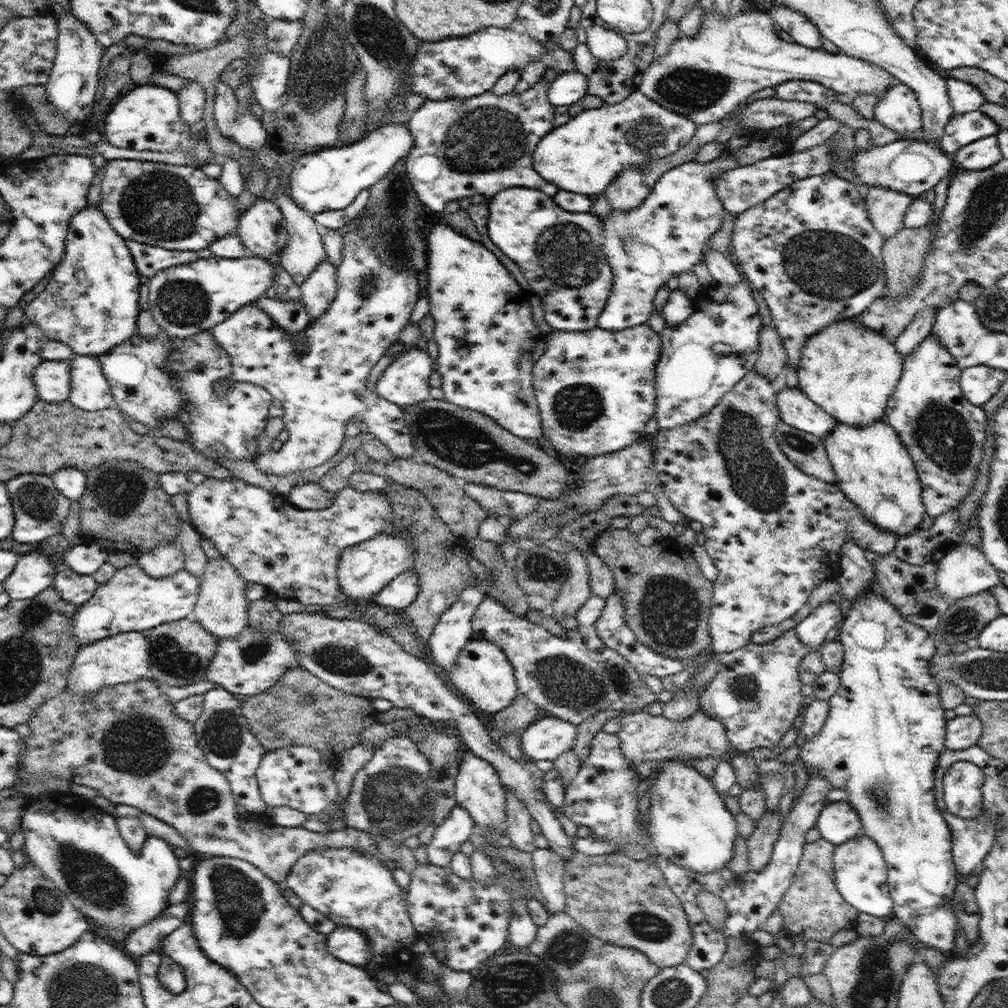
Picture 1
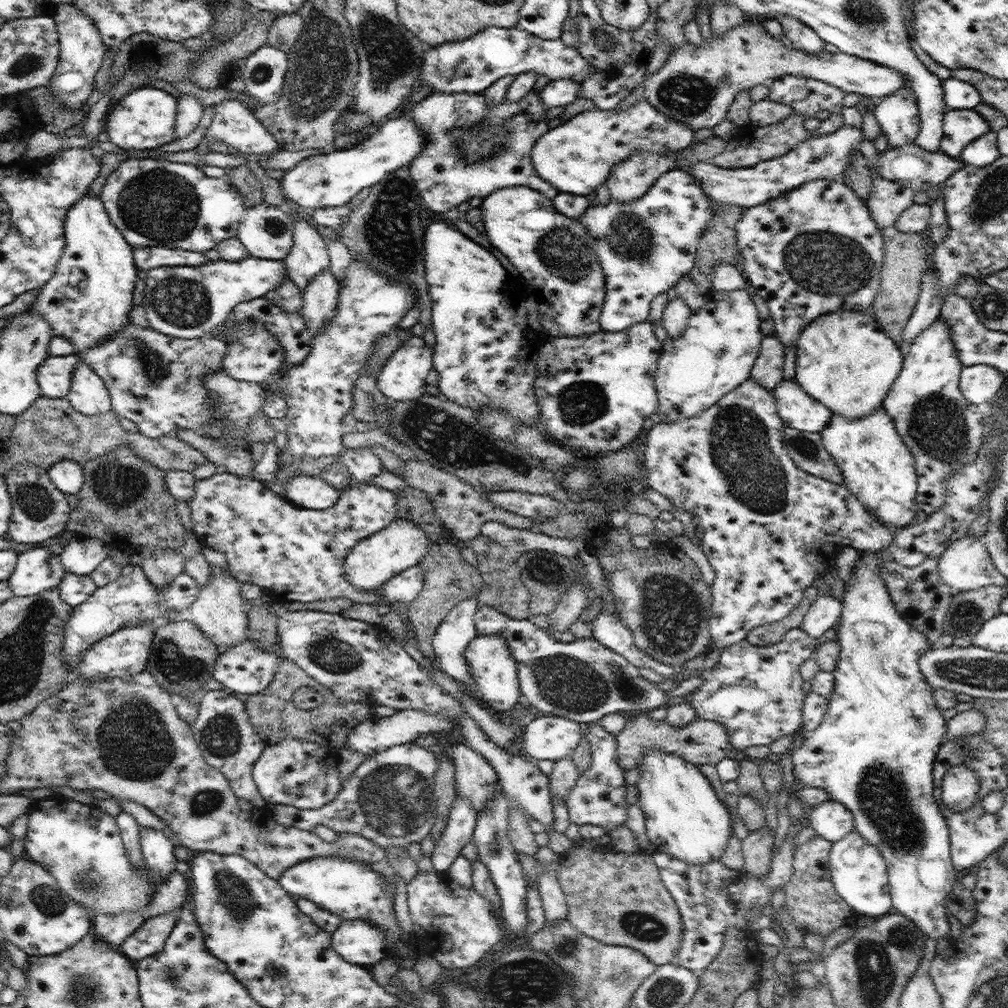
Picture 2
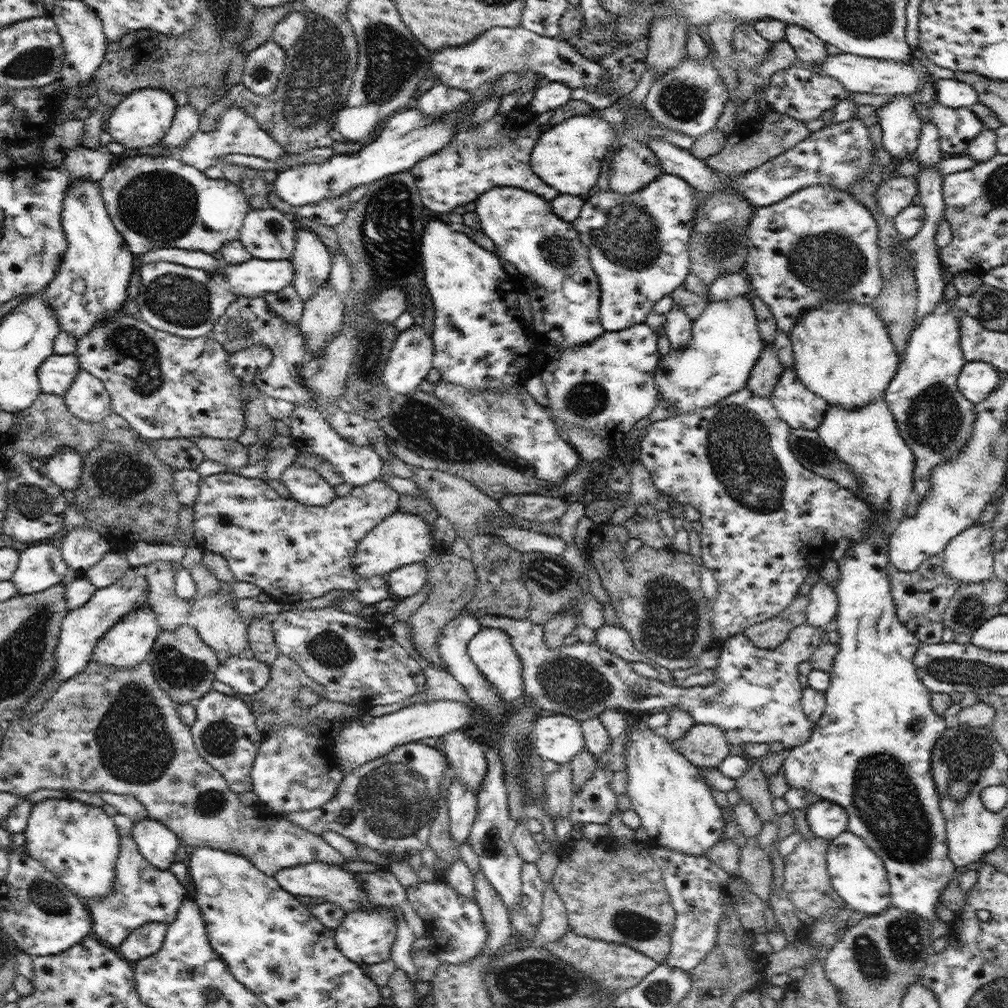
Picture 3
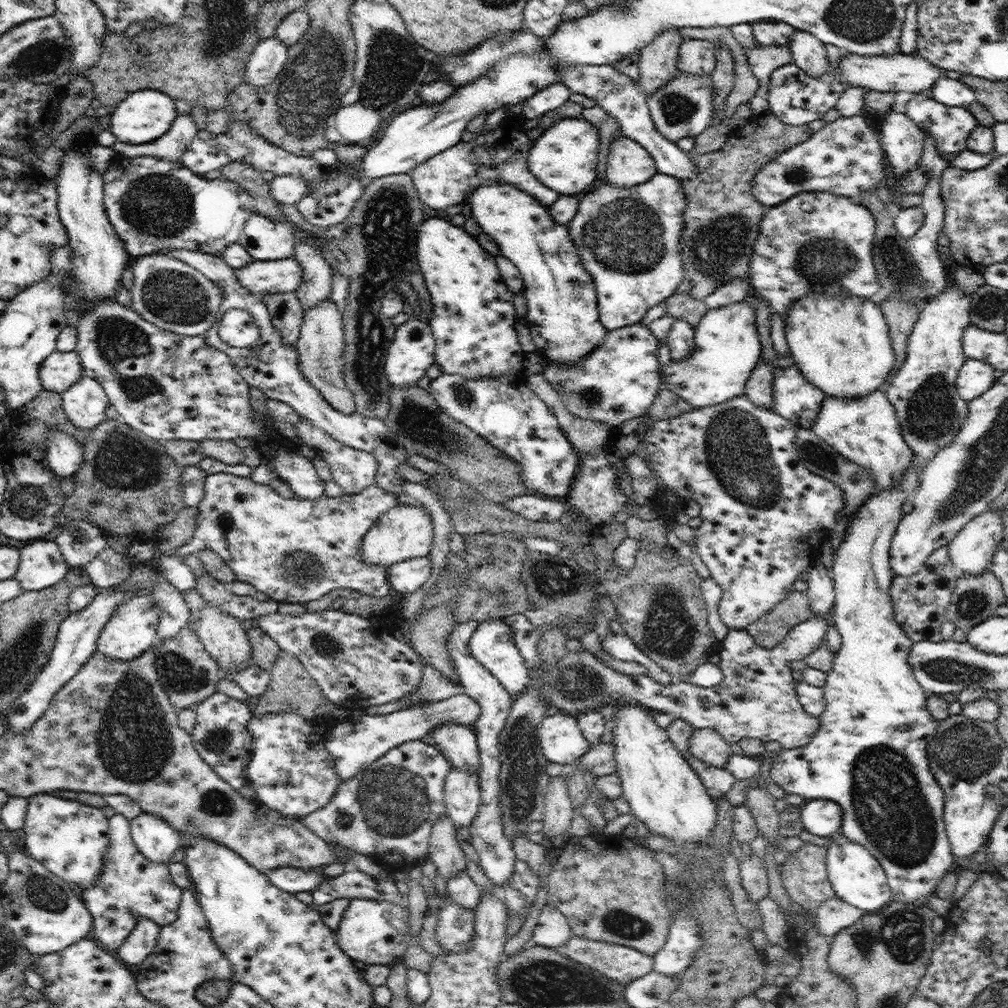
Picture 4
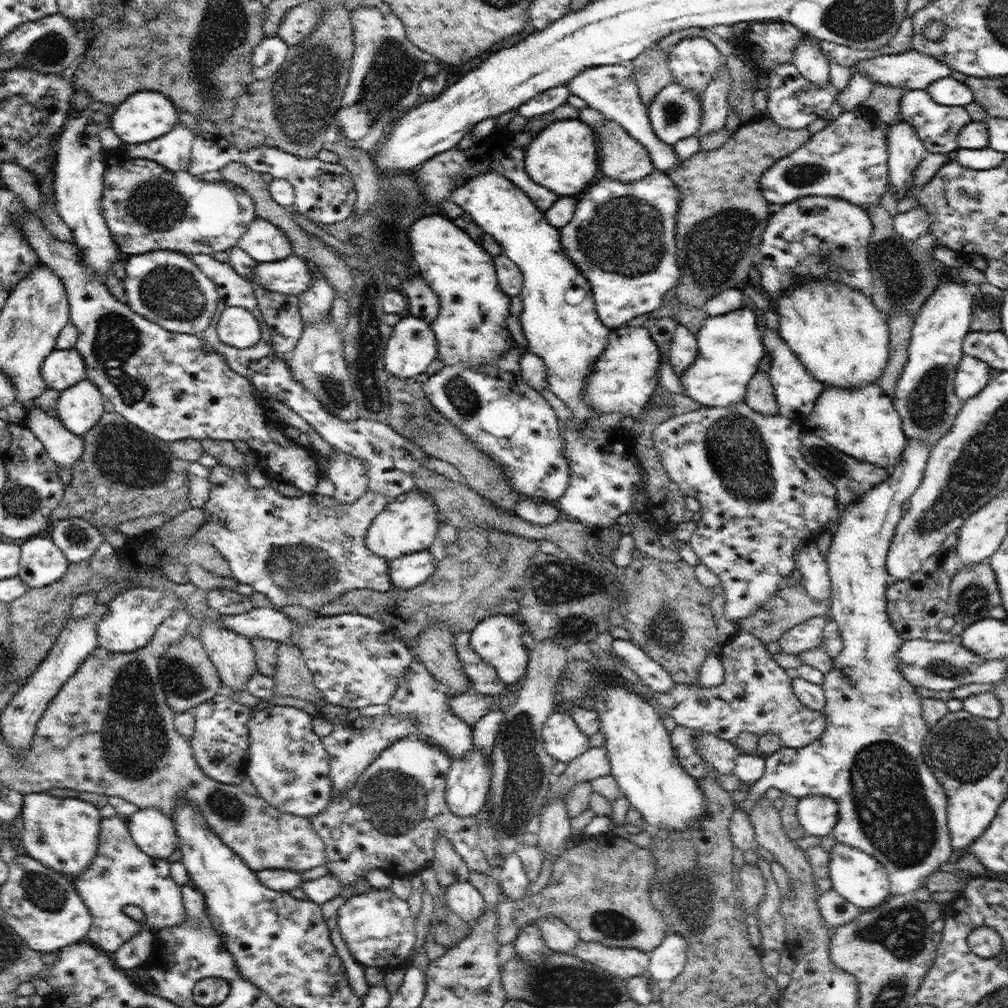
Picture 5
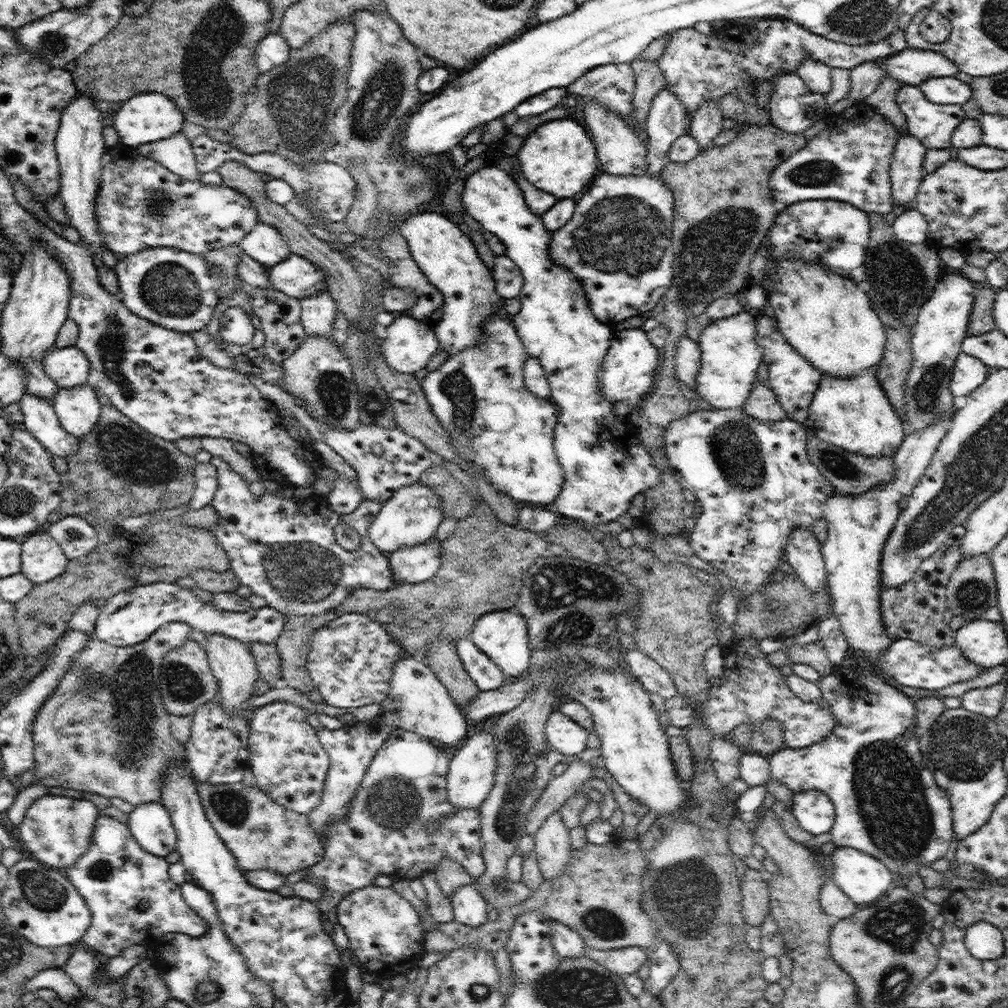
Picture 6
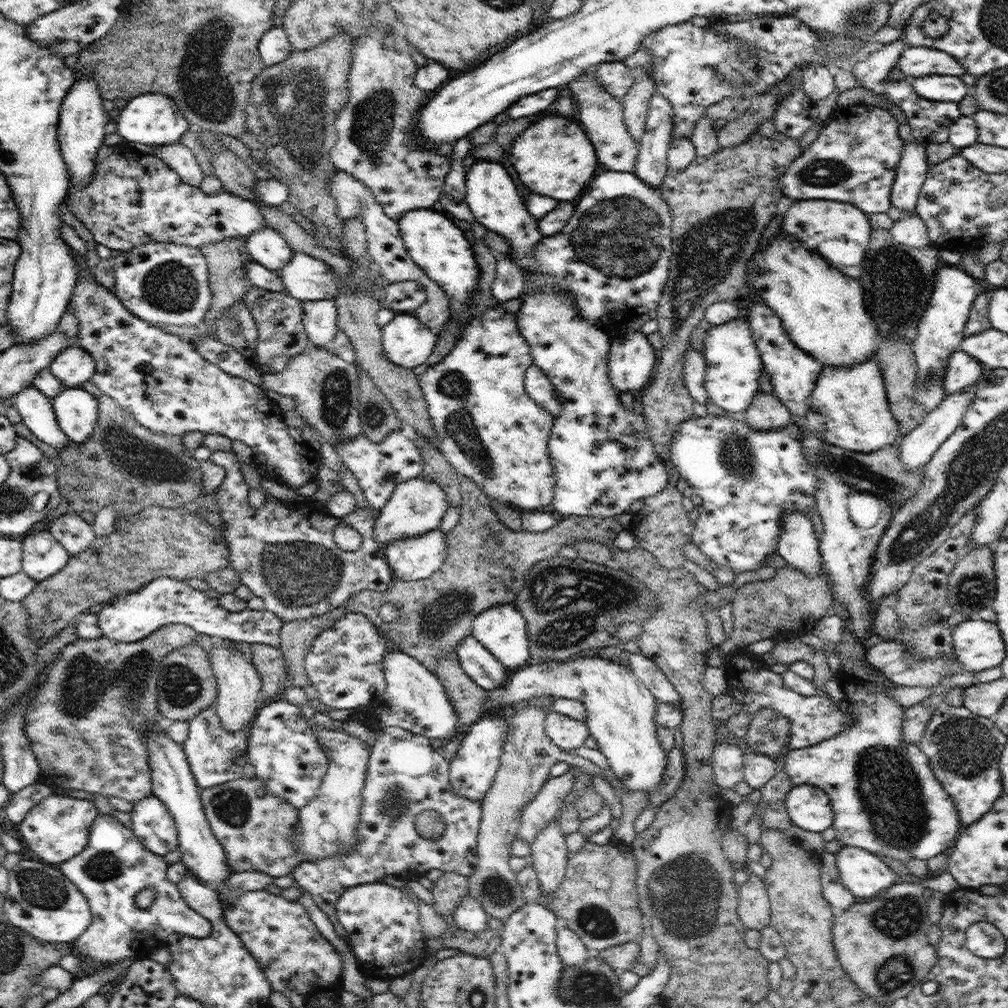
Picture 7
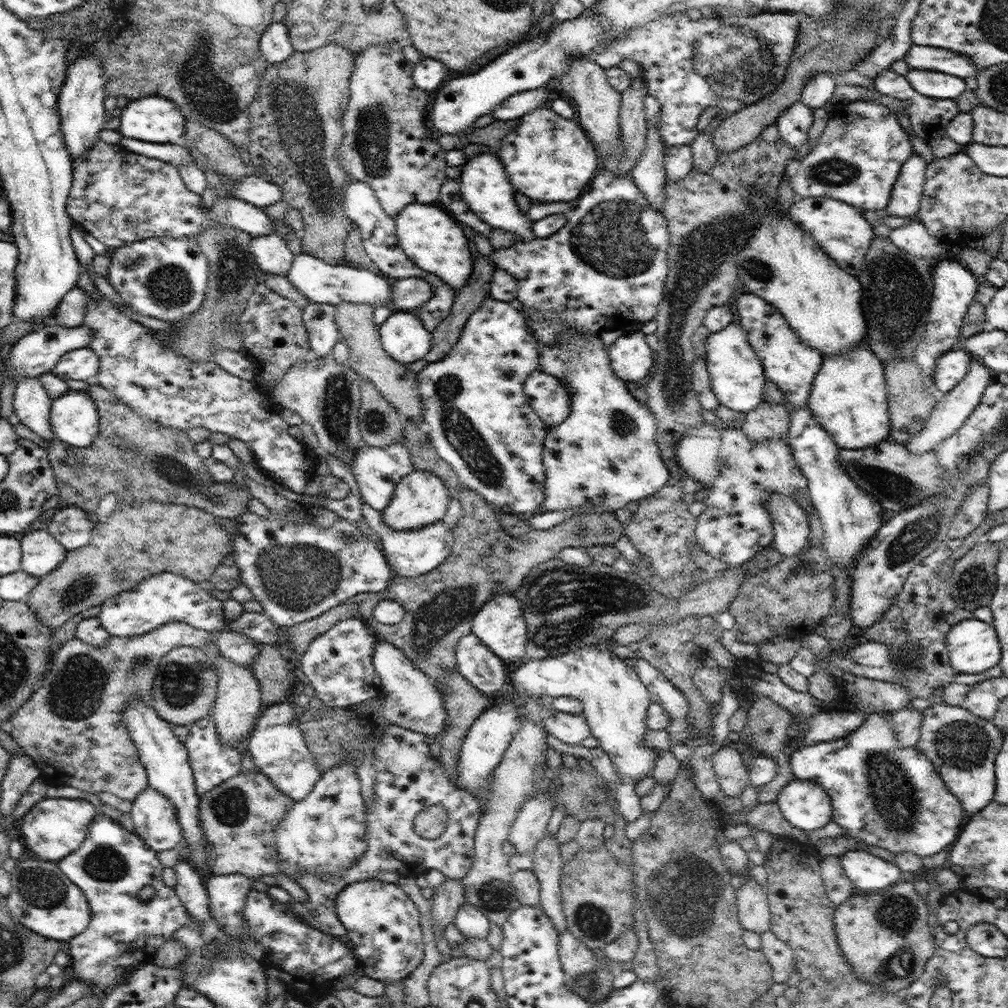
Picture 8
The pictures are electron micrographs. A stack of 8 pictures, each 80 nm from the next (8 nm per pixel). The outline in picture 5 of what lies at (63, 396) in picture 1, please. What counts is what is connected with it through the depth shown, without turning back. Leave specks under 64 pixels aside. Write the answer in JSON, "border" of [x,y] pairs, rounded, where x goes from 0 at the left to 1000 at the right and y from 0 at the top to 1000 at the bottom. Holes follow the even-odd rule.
{"border":[[[75,344],[54,346],[44,356],[41,372],[50,386],[59,389],[86,376],[83,356]]]}

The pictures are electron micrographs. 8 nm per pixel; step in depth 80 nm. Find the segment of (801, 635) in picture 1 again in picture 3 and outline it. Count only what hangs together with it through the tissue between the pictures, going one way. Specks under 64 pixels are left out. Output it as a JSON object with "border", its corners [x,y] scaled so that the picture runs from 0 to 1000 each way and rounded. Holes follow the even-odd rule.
{"border":[[[813,573],[806,581],[802,593],[801,617],[806,622],[812,622],[815,626],[820,626],[826,621],[831,604],[831,593],[828,583],[825,583],[818,574]]]}

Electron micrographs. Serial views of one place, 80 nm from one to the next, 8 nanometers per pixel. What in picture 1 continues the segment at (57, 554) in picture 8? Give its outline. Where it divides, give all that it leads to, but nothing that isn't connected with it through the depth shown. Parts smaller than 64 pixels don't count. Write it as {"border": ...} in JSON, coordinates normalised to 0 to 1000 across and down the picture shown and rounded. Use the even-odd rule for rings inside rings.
{"border":[[[42,548],[20,550],[14,565],[3,578],[11,595],[34,593],[53,582],[56,564],[48,553]]]}

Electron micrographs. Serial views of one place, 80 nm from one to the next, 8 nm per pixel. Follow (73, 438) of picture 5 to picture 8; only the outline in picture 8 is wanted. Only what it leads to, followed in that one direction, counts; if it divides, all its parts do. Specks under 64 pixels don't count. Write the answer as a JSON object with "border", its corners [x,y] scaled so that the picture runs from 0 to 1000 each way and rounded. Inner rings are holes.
{"border":[[[24,374],[16,380],[13,405],[21,419],[38,433],[51,438],[55,431],[50,419],[53,395],[48,393],[38,374]]]}

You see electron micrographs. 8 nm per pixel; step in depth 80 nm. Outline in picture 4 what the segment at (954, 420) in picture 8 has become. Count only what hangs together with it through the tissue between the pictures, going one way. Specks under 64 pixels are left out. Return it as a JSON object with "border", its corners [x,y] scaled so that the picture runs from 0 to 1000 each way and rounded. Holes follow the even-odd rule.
{"border":[[[908,458],[898,466],[894,479],[890,484],[878,484],[877,486],[870,486],[845,512],[845,516],[840,523],[839,531],[831,549],[826,552],[826,563],[823,564],[825,575],[827,575],[828,597],[825,602],[825,607],[822,610],[823,618],[831,625],[835,639],[826,654],[825,665],[820,668],[819,679],[816,681],[816,689],[818,694],[818,703],[813,712],[813,720],[812,726],[808,728],[806,734],[797,741],[777,743],[774,749],[770,749],[766,755],[766,762],[764,763],[764,770],[761,774],[770,776],[775,780],[780,788],[796,789],[800,793],[819,793],[829,796],[835,803],[836,813],[833,826],[840,829],[844,834],[859,840],[863,847],[873,855],[876,863],[880,869],[880,876],[885,884],[885,889],[888,893],[892,893],[897,897],[910,897],[911,899],[919,898],[918,895],[922,889],[928,887],[929,880],[935,875],[938,866],[946,864],[948,859],[946,857],[946,848],[943,844],[941,833],[939,832],[939,825],[938,824],[938,815],[936,809],[937,802],[937,785],[927,770],[925,770],[925,763],[923,762],[919,741],[921,740],[922,732],[929,727],[932,716],[929,716],[923,705],[919,702],[921,688],[913,681],[909,675],[903,659],[901,658],[901,650],[903,650],[903,642],[905,642],[904,633],[897,629],[897,625],[891,620],[887,613],[887,605],[885,601],[883,583],[887,573],[887,567],[884,564],[882,556],[884,543],[884,536],[889,528],[891,519],[897,511],[894,502],[899,497],[899,493],[913,480],[913,468]]]}

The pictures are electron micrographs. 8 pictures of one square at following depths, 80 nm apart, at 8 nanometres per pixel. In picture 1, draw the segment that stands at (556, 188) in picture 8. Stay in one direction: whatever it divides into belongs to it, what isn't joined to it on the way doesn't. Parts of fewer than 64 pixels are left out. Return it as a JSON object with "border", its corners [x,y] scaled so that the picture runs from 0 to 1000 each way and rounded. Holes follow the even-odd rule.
{"border":[[[633,89],[625,93],[619,101],[581,109],[567,116],[562,123],[549,127],[532,145],[528,161],[538,177],[542,177],[544,181],[552,183],[558,188],[581,193],[596,192],[596,190],[600,190],[601,185],[609,177],[612,177],[617,170],[625,168],[627,164],[639,164],[639,162],[651,160],[653,157],[665,155],[681,146],[688,136],[690,129],[691,124],[685,117],[659,108]]]}

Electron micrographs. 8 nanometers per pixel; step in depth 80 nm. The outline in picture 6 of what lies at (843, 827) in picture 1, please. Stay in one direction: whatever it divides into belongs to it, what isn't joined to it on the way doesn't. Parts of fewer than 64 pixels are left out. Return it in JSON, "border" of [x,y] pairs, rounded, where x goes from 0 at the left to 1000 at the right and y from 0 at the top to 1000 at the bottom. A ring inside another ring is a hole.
{"border":[[[813,784],[788,786],[786,804],[795,821],[807,828],[821,826],[828,816],[827,797]]]}

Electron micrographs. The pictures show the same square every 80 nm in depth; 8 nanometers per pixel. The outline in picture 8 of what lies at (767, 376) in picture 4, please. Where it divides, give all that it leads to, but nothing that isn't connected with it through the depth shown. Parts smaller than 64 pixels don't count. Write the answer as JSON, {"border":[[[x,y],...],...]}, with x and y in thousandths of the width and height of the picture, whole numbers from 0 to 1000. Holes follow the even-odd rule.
{"border":[[[754,398],[750,405],[740,410],[735,426],[745,438],[763,438],[780,435],[785,413],[782,403]]]}

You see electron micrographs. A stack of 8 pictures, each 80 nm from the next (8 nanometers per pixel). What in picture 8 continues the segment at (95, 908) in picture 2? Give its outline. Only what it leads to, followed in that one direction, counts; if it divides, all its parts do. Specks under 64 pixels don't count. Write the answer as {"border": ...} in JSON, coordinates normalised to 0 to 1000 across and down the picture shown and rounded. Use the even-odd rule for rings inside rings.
{"border":[[[148,780],[133,794],[128,806],[135,827],[155,845],[169,843],[182,835],[175,803],[160,786]],[[44,792],[23,810],[20,829],[26,841],[41,853],[58,855],[66,847],[77,843],[88,826],[89,816],[97,805],[85,793]]]}

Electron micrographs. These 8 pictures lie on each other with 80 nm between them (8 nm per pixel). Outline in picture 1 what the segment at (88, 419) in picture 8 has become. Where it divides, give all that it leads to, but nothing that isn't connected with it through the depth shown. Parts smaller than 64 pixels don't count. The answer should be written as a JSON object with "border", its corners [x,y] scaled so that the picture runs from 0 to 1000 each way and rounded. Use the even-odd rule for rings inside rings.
{"border":[[[73,352],[69,357],[70,390],[73,403],[86,408],[96,408],[112,402],[107,377],[95,352]]]}

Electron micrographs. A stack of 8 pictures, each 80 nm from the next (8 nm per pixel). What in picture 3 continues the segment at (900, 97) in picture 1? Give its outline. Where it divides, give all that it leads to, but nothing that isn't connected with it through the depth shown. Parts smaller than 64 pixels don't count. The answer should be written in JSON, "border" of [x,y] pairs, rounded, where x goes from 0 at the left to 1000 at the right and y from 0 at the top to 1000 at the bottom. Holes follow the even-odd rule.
{"border":[[[886,97],[879,105],[875,105],[871,120],[875,128],[875,145],[888,159],[896,155],[907,154],[913,141],[915,119],[907,109],[907,101],[903,97]]]}

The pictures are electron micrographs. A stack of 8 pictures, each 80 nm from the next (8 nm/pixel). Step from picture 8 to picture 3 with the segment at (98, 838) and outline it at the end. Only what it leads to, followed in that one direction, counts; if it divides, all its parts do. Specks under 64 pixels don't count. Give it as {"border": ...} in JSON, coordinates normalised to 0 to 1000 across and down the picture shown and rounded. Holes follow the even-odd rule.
{"border":[[[117,806],[112,813],[119,830],[118,848],[113,858],[114,883],[104,893],[87,891],[84,895],[92,913],[92,926],[103,938],[117,941],[132,923],[146,915],[164,915],[166,918],[173,915],[188,885],[171,864],[157,862],[143,852],[132,832],[133,814]]]}

